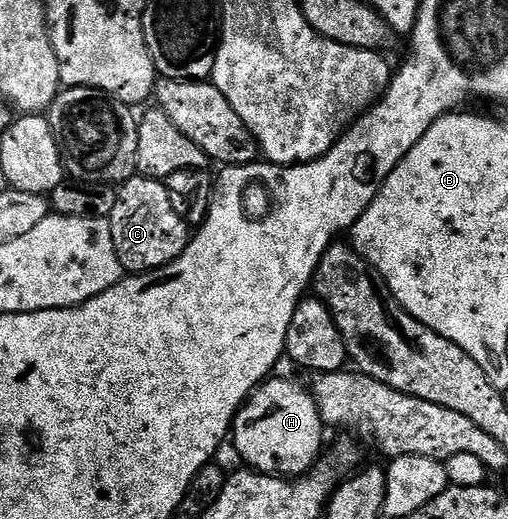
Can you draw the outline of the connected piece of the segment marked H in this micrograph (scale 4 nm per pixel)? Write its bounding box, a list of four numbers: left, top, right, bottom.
[231,378,322,478]

